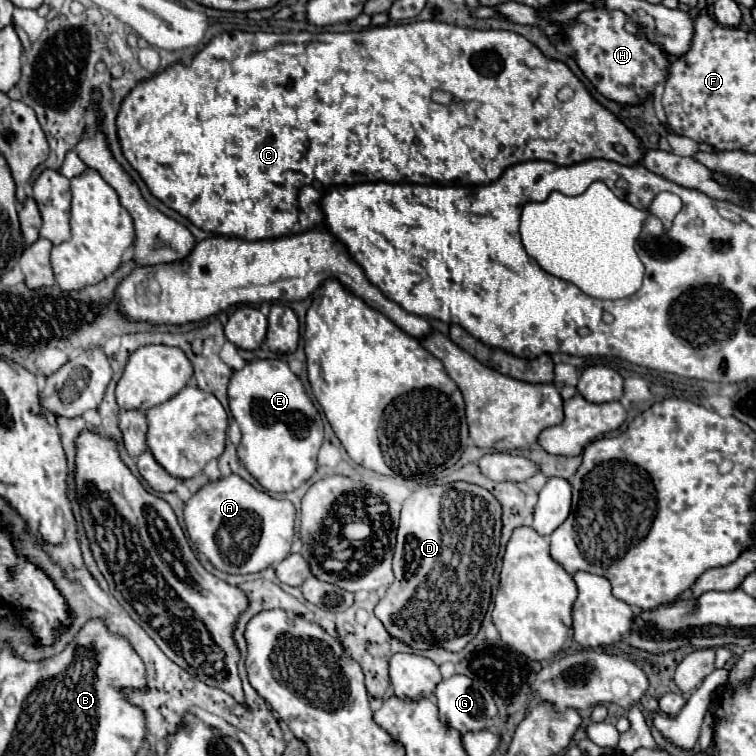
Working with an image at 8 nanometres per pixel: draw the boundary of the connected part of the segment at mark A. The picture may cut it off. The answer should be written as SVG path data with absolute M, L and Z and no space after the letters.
M229 475L203 485L185 503L185 527L189 539L213 567L225 573L259 573L283 561L295 539L295 507L265 491L255 489L245 479Z

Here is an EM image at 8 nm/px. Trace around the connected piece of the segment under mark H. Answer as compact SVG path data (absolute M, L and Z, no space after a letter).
M593 9L579 13L577 23L563 27L563 31L567 43L575 49L577 65L587 75L587 79L597 87L597 91L617 103L637 105L655 91L655 85L659 81L667 79L669 61L659 45L649 43L643 35L635 37L627 33L623 29L627 21L631 19L621 11Z

